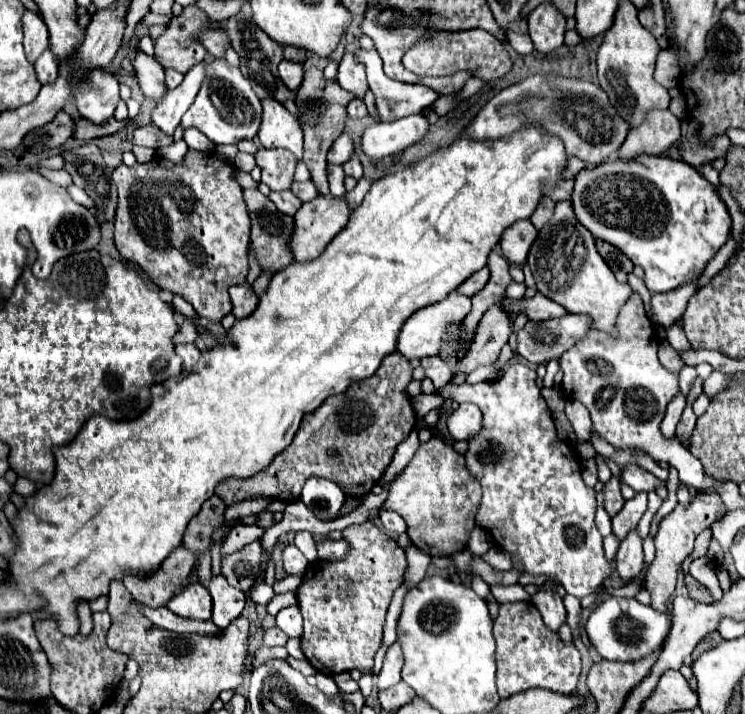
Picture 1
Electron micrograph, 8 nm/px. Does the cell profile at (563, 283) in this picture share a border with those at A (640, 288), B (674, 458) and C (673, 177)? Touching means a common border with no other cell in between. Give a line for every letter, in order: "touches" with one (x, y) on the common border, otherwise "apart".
A: touches (630, 287)
B: touches (615, 323)
C: touches (579, 221)

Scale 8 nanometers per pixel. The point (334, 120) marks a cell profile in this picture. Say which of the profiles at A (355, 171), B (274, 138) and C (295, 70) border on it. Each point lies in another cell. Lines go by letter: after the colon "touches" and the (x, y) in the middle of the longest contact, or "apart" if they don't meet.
A: apart
B: touches (302, 134)
C: touches (301, 82)

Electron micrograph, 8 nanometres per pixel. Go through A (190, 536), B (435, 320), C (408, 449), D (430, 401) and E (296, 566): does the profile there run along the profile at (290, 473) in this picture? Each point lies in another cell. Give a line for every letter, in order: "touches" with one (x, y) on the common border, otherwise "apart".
A: touches (221, 499)
B: touches (402, 355)
C: touches (395, 452)
D: touches (413, 409)
E: apart

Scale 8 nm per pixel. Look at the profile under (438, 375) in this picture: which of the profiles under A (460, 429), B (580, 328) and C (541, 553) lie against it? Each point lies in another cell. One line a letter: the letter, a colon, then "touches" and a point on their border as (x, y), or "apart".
A: apart
B: apart
C: touches (445, 383)

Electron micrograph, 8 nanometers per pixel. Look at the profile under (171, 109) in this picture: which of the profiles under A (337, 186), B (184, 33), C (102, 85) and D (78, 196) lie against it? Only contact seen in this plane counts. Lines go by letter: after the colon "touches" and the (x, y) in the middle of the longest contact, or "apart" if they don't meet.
A: apart
B: touches (194, 65)
C: apart
D: apart

